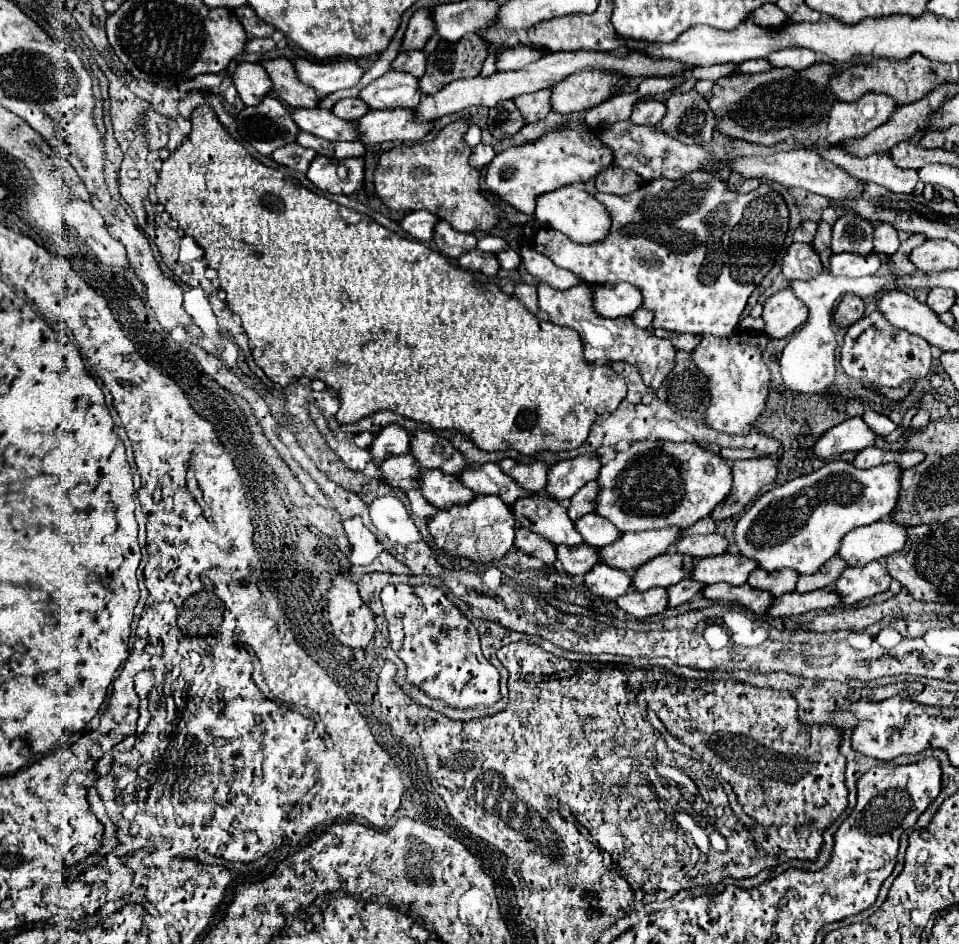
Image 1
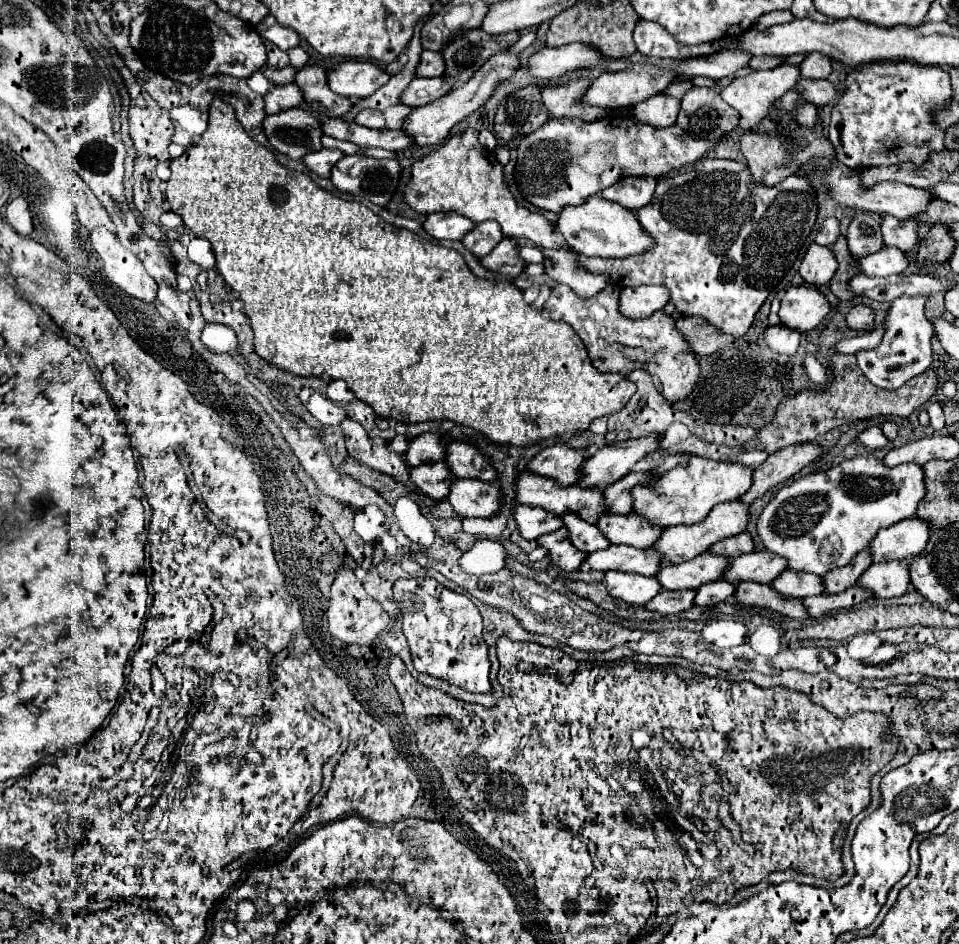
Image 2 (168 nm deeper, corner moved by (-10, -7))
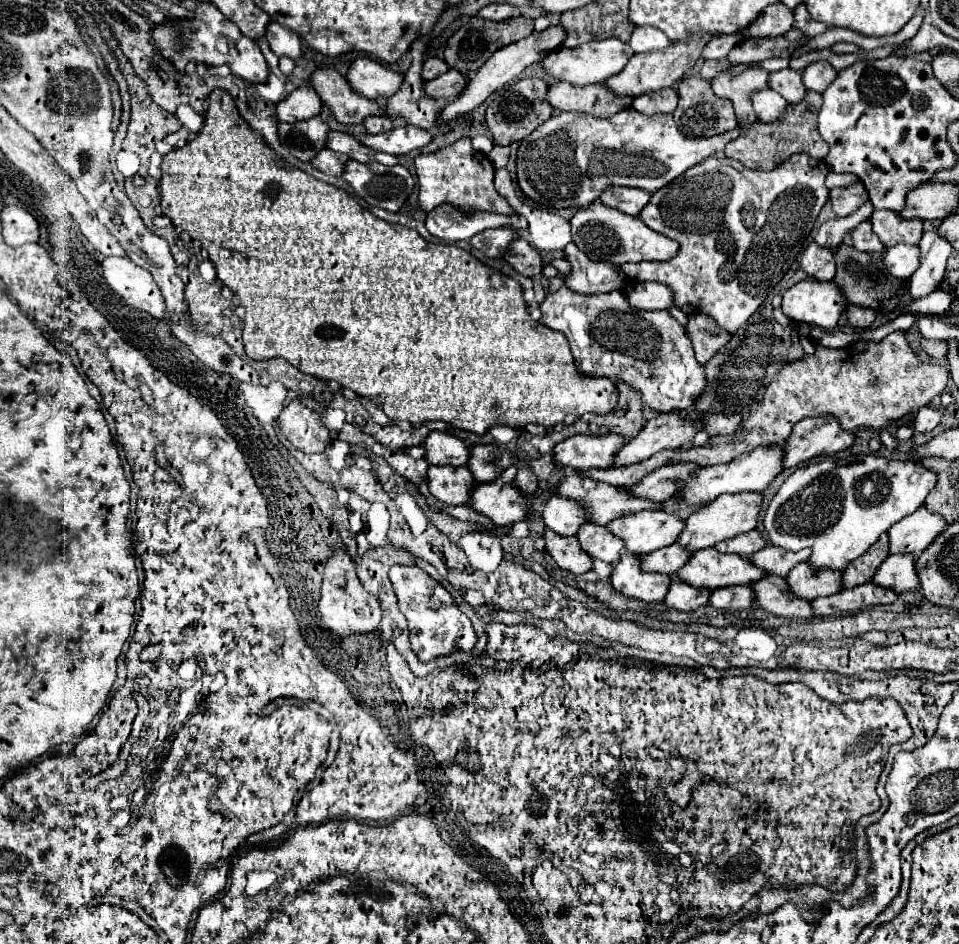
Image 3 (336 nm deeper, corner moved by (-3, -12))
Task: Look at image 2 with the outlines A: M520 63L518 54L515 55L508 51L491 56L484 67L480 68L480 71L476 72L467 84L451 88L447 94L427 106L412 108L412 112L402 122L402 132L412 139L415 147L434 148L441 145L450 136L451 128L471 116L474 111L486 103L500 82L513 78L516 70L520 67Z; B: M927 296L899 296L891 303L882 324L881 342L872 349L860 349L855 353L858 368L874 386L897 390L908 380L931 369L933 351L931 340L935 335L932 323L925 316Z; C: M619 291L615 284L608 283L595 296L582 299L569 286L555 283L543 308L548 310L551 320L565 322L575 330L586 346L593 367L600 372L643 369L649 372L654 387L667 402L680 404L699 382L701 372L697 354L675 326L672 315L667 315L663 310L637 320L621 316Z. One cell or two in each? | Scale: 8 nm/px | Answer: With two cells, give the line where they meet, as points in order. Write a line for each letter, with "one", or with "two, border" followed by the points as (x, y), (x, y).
A: one
B: one
C: one

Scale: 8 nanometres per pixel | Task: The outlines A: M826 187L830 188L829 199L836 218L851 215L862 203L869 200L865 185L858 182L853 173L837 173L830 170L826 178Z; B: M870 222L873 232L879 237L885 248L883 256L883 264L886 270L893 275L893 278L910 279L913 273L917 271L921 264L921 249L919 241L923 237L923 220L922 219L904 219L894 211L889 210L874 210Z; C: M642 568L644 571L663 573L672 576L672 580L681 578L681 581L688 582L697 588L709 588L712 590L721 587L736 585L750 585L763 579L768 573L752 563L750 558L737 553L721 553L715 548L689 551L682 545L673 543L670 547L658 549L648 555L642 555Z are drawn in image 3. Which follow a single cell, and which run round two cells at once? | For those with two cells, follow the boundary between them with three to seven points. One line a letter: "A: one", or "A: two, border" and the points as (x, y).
A: two, border (857, 182), (855, 181), (848, 186), (830, 188)
B: two, border (917, 244), (898, 242), (885, 249)
C: two, border (694, 552), (688, 561), (672, 576)

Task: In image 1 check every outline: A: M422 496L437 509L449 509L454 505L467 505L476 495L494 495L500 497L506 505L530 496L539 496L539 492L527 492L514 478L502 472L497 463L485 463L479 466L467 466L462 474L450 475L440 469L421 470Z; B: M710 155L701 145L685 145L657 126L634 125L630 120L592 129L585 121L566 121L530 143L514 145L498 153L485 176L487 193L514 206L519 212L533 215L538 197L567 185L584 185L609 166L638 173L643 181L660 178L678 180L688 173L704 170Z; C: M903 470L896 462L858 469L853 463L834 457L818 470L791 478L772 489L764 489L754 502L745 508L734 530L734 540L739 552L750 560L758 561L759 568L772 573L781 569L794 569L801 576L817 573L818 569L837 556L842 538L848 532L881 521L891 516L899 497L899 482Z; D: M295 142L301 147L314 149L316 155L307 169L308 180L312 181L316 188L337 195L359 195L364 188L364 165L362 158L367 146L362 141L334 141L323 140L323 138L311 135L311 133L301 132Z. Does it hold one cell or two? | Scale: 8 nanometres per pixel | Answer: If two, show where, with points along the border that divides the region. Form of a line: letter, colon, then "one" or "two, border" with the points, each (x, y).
A: two, border (457, 475), (458, 479), (476, 494)
B: two, border (603, 130), (598, 134), (598, 137), (612, 153), (613, 165)
C: one
D: two, border (319, 154), (336, 159), (350, 156), (361, 157)

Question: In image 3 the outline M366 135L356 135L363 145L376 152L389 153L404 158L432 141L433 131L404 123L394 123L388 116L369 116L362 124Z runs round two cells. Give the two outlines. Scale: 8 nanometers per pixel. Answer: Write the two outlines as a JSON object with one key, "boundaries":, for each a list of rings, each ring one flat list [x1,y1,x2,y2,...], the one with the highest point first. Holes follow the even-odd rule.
{"boundaries":[[[369,116,362,124,367,130,367,134,376,135,378,133,388,132,397,126,388,116]],[[399,122,391,131,376,135,356,135,356,138,360,143,371,147,376,152,389,153,404,158,411,151,419,150,430,143,432,134,433,131]]]}

